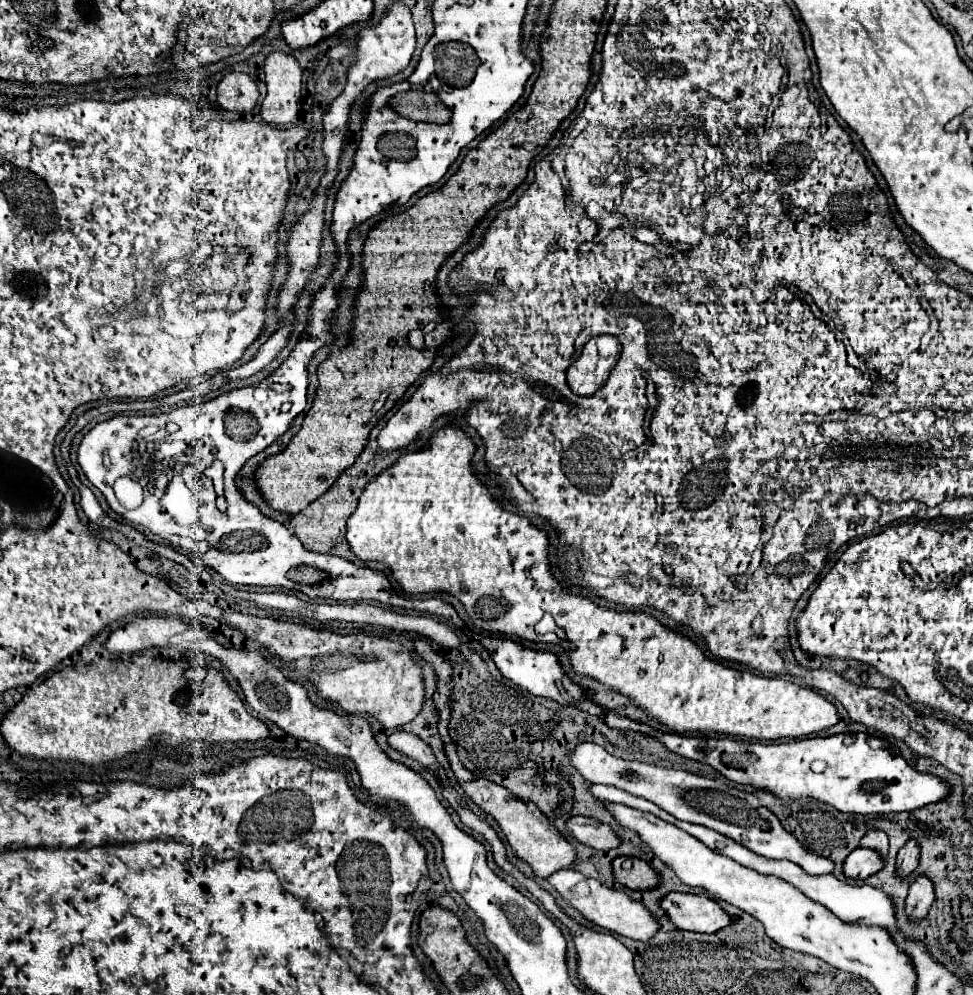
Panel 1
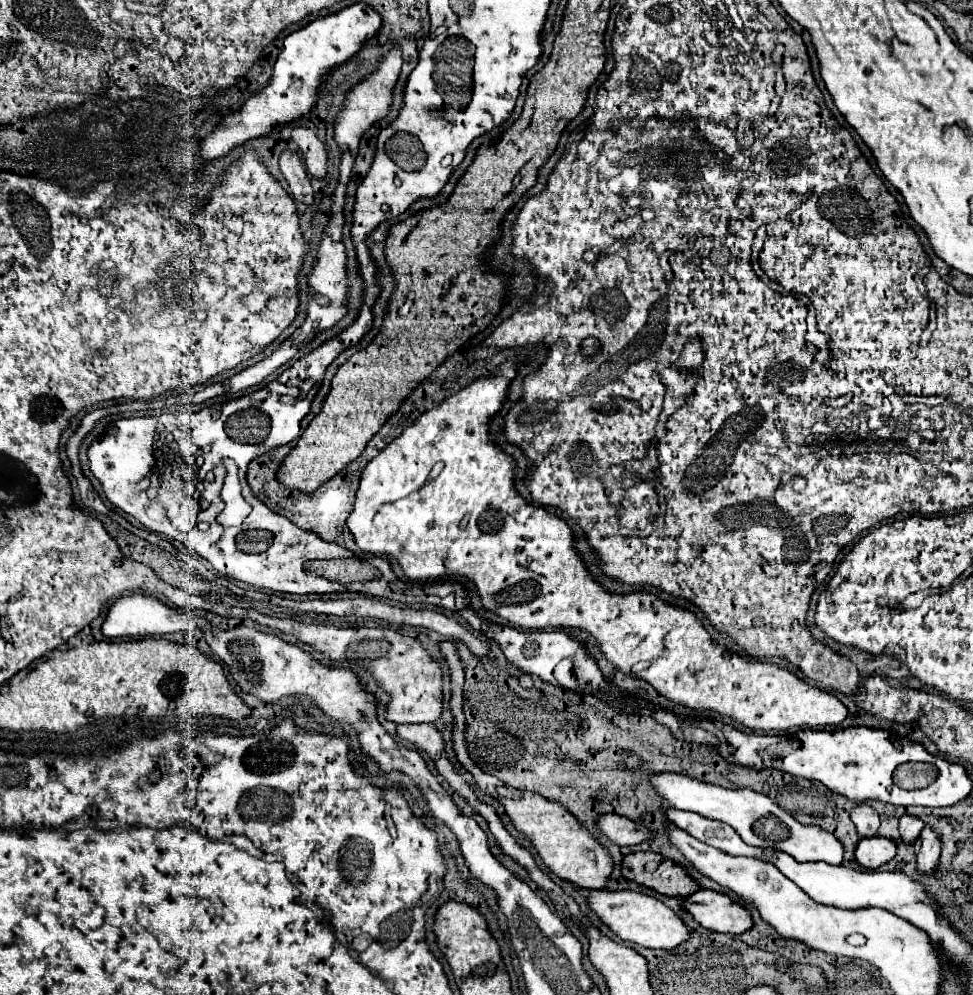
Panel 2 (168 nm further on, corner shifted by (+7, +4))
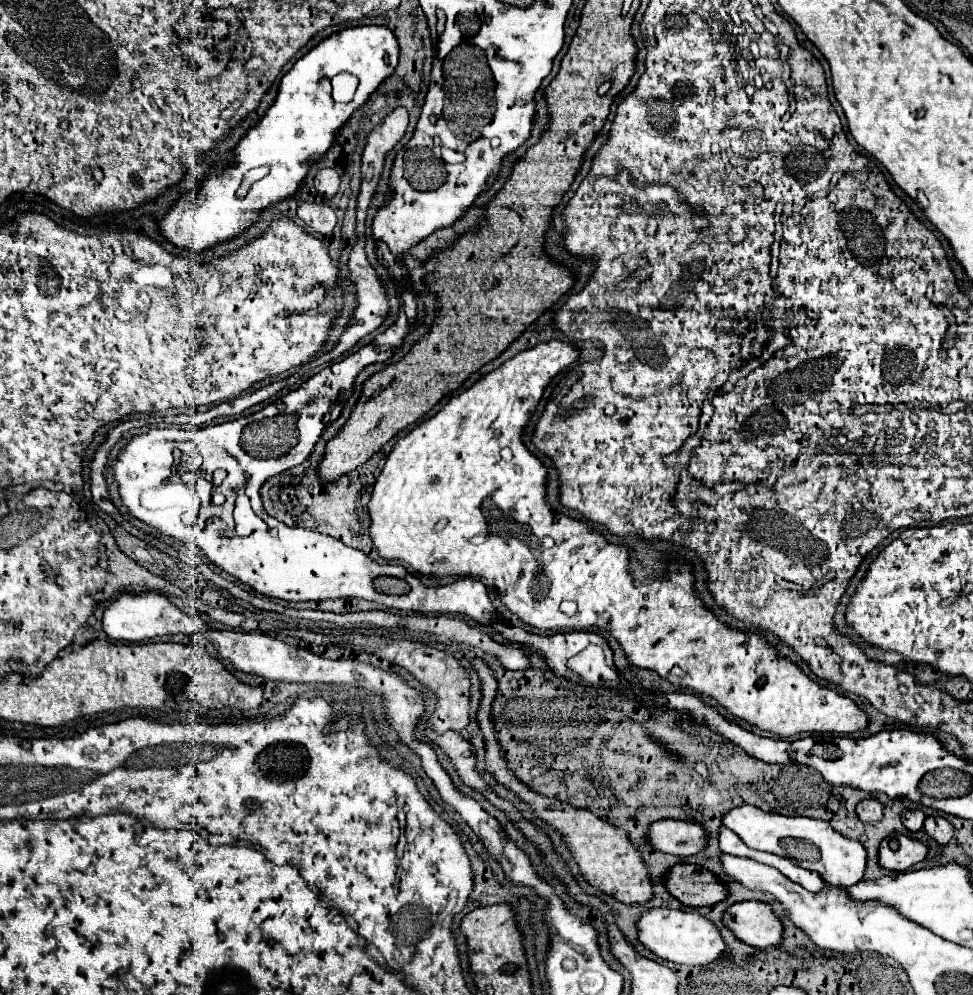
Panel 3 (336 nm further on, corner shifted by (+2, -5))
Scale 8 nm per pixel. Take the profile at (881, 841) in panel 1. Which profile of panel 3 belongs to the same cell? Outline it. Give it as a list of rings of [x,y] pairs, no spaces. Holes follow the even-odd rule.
[[[865,798],[857,804],[857,814],[863,822],[879,822],[883,816],[883,806],[877,798]]]

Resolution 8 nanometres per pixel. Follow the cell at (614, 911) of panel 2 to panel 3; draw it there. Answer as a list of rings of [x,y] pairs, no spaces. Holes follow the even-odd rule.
[[[655,908],[641,916],[641,920],[637,922],[637,928],[639,928],[641,942],[661,960],[667,960],[673,964],[707,966],[719,960],[727,952],[727,942],[723,940],[719,928],[707,916],[701,916],[697,912]]]

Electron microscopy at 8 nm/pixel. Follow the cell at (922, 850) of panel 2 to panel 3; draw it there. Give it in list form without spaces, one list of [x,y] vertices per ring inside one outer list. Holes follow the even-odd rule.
[[[927,816],[925,830],[939,844],[947,844],[953,838],[953,824],[947,818],[943,818],[943,816]]]

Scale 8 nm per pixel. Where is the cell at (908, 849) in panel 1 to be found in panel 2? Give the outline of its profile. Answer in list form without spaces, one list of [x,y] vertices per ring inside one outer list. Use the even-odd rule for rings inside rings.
[[[904,815],[900,817],[900,837],[904,843],[914,843],[922,831],[922,821],[916,819],[916,817],[910,817],[910,815]]]

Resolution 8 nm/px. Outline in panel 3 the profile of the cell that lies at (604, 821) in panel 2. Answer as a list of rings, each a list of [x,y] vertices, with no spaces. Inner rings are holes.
[[[659,820],[651,824],[649,842],[667,854],[693,856],[707,846],[707,832],[701,824],[683,820]]]

